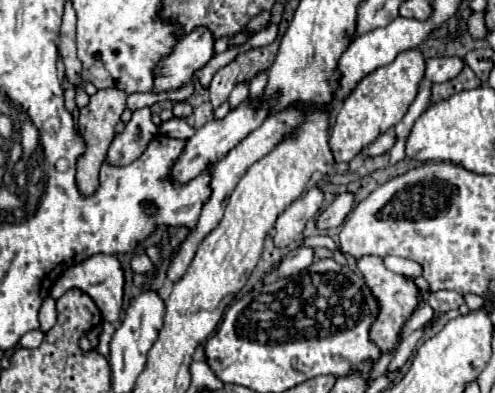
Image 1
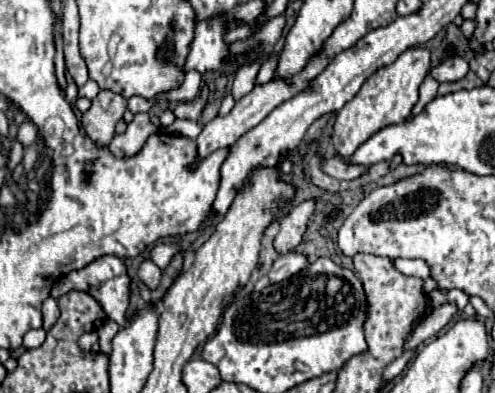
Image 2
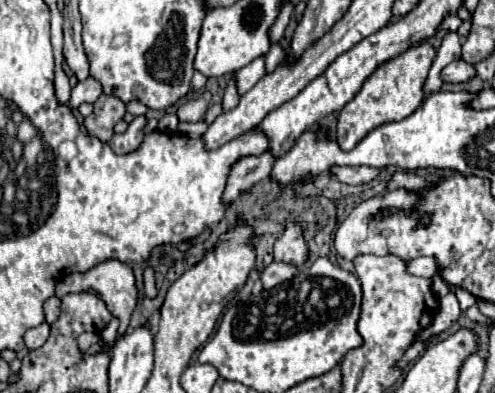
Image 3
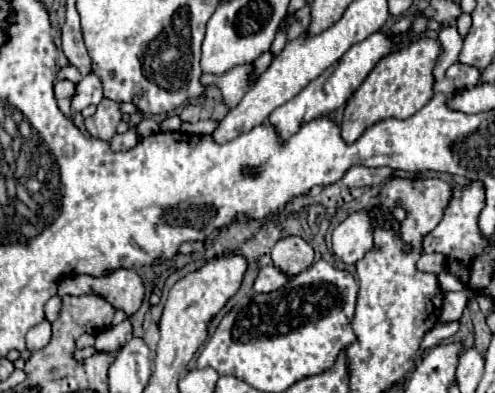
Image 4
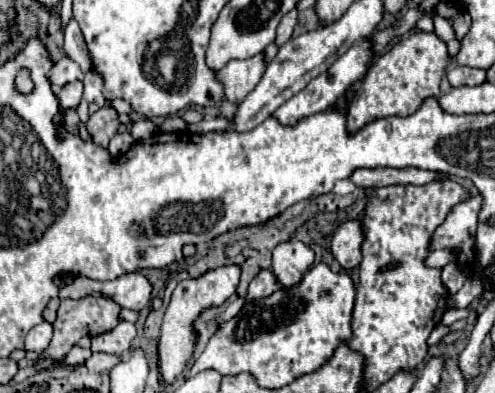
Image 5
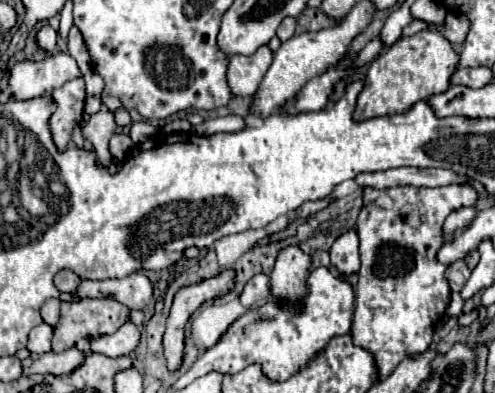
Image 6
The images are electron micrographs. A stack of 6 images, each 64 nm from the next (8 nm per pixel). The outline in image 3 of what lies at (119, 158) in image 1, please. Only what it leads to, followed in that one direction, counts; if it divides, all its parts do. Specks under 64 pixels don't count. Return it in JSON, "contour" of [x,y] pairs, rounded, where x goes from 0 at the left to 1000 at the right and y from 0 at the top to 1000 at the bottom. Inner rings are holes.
{"contour":[[[279,295],[267,305],[267,316],[259,321],[259,331],[251,341],[230,341],[230,351],[222,356],[222,377],[234,387],[234,392],[259,392],[267,382],[275,382],[291,351],[291,326],[295,316],[295,300],[291,295]]]}

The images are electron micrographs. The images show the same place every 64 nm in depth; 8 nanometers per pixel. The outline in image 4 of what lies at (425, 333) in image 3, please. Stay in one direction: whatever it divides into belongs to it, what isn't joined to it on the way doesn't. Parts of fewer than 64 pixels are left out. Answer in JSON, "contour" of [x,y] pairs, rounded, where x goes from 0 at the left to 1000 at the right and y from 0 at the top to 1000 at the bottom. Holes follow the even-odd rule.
{"contour":[[[933,733],[929,743],[901,743],[897,753],[897,779],[893,779],[893,799],[889,799],[889,819],[917,819],[933,804],[941,774],[945,774],[945,753],[962,748],[954,743],[954,733]]]}

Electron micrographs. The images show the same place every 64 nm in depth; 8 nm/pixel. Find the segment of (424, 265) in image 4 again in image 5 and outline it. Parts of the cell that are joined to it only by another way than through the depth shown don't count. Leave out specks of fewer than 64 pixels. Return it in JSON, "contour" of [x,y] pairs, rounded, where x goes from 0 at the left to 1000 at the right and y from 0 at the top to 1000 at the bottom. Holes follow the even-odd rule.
{"contour":[[[877,636],[865,656],[861,656],[861,672],[865,677],[877,677],[877,682],[897,682],[905,667],[917,667],[921,651],[913,651],[913,636]]]}

